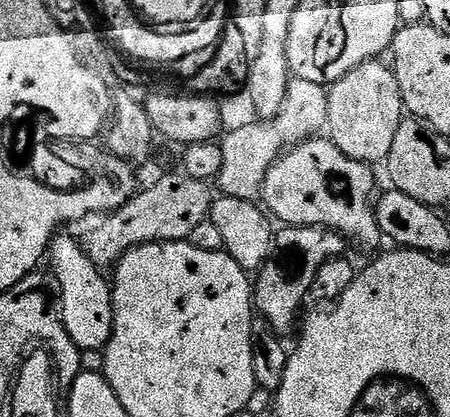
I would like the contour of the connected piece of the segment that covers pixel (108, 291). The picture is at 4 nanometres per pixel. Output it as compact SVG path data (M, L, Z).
M57 234L50 244L52 271L60 286L60 322L64 324L70 341L74 341L74 345L81 351L103 351L112 336L112 287L109 280L108 283L104 280L104 275L100 272L103 270L89 259L87 250L64 234Z

